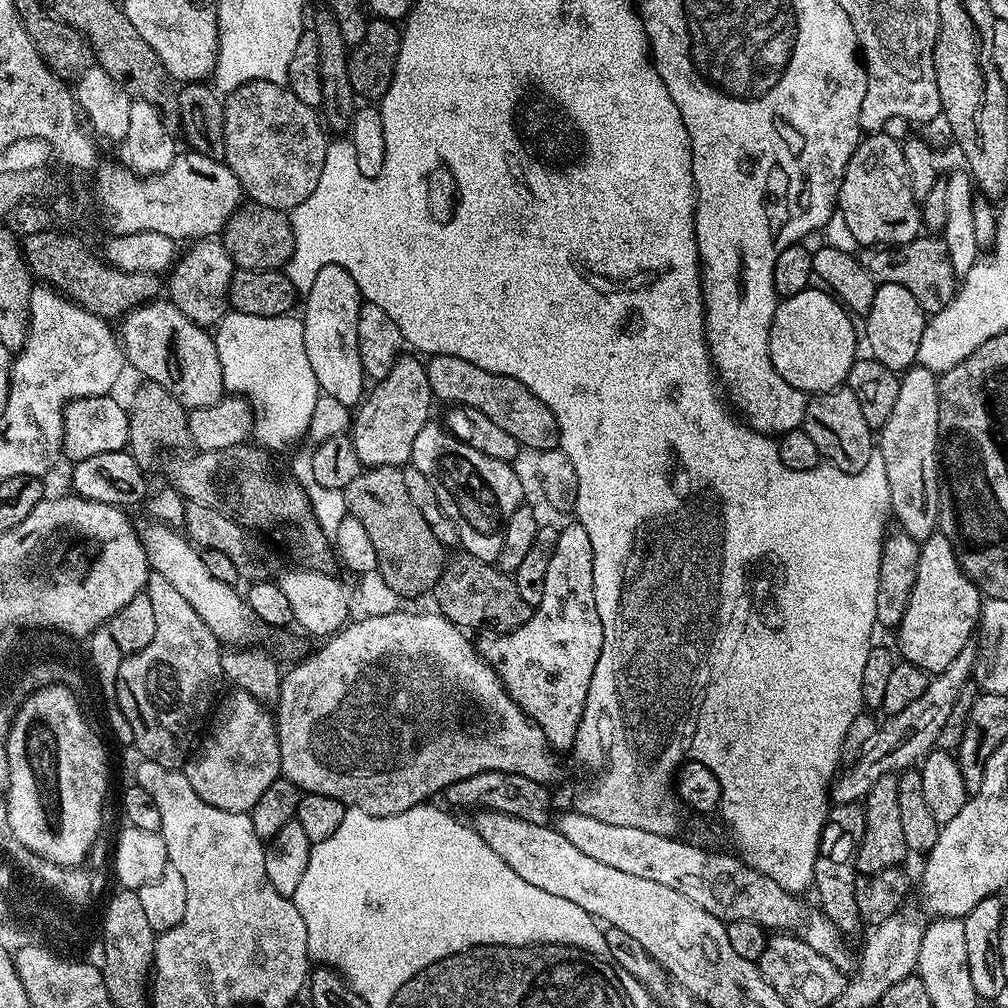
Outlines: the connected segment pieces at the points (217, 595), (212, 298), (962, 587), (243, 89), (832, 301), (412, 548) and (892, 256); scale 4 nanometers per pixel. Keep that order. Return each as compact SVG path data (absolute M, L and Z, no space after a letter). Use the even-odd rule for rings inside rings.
M156 526L160 528L143 529L142 539L148 552L148 562L153 573L156 572L169 584L171 591L177 596L186 598L194 610L198 610L198 618L210 626L210 630L221 642L232 646L240 646L252 636L258 625L256 613L250 610L247 599L236 593L237 589L226 582L218 582L210 570L206 570L206 562L198 551L197 545L172 526Z
M197 238L191 241L187 247L188 253L185 256L183 253L179 257L178 263L171 273L172 281L169 284L167 281L166 292L172 303L179 306L186 314L186 318L190 318L190 322L194 322L205 330L212 330L230 311L228 291L234 273L234 265L223 239Z
M939 530L920 544L918 574L914 590L902 622L900 635L900 656L914 666L935 674L946 670L964 648L969 647L971 638L980 622L982 593L976 583L960 568L958 558L950 542Z
M265 80L244 83L227 93L224 101L226 150L223 160L238 178L243 193L253 203L269 206L270 209L290 212L301 205L322 178L326 150L330 143L315 107L303 104L287 86Z
M809 286L798 294L783 297L777 303L770 326L770 362L774 362L774 370L805 394L841 387L848 379L850 366L858 359L858 328L852 321L848 309L823 287Z
M390 465L365 467L342 491L349 513L370 534L374 554L378 554L377 569L390 590L401 598L431 593L444 569L446 549L410 499L403 471Z
M921 234L905 244L880 246L875 250L864 246L859 249L858 259L877 285L906 286L906 290L914 294L914 302L918 302L926 314L940 312L956 295L958 278L954 266L950 266L950 254L943 239L935 235Z

